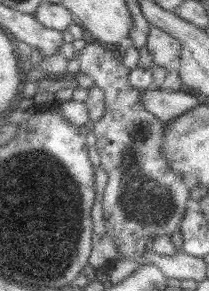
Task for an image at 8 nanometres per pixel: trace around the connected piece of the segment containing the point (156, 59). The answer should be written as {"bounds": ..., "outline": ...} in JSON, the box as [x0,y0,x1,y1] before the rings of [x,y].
{"bounds":[146,25,180,68],"outline":[[[150,25],[146,45],[153,64],[157,67],[170,68],[176,66],[177,61],[180,60],[180,42],[160,28]]]}

